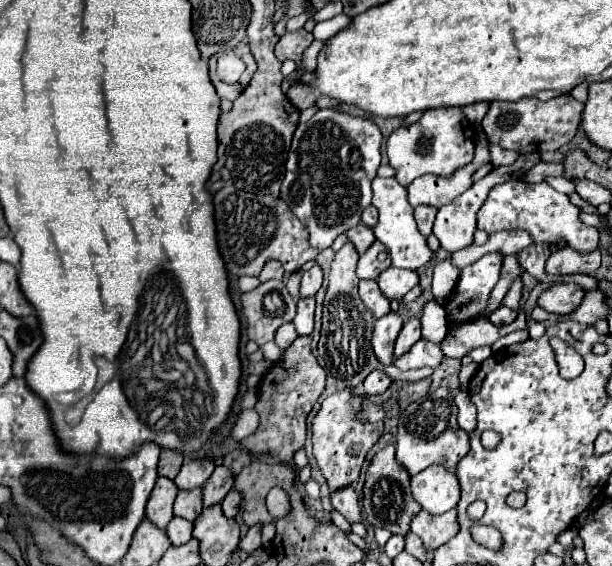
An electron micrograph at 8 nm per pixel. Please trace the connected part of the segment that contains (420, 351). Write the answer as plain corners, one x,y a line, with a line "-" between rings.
421,339
405,355
395,359
395,365
403,371
415,369
415,367
433,367
435,369
435,367
439,367
441,361
443,361
441,345

